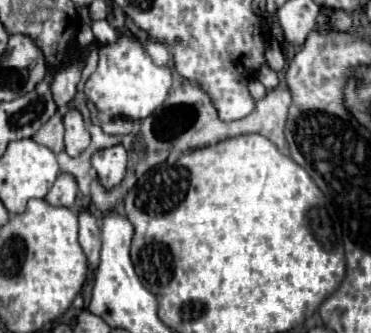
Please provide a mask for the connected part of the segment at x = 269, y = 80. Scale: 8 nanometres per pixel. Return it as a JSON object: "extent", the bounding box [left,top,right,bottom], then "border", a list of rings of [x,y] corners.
{"extent":[257,67,277,89],"border":[[[259,67],[257,69],[257,79],[265,85],[265,89],[275,89],[277,87],[277,73],[271,69],[271,67]]]}

